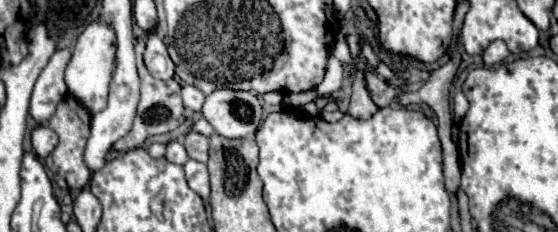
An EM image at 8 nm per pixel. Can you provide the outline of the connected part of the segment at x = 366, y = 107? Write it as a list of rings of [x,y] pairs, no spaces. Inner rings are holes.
[[[358,70],[354,86],[352,86],[352,100],[350,100],[350,106],[348,106],[348,114],[352,118],[358,118],[358,120],[368,120],[368,118],[374,116],[376,110],[378,110],[378,106],[372,102],[370,92],[366,90],[364,74],[362,74],[362,70]]]

